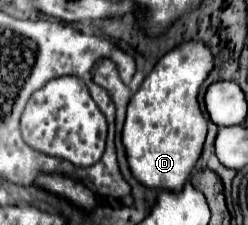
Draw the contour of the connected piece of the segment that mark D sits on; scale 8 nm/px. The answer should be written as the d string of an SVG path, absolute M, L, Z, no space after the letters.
M188 40L166 52L144 78L138 92L132 94L122 142L132 174L144 186L180 190L190 176L206 138L206 118L198 104L198 92L212 68L214 56L210 46L200 40Z

